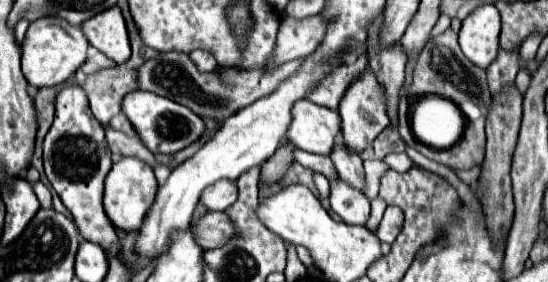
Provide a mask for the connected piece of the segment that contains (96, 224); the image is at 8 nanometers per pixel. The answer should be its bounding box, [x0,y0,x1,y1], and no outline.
[43,85,119,251]

